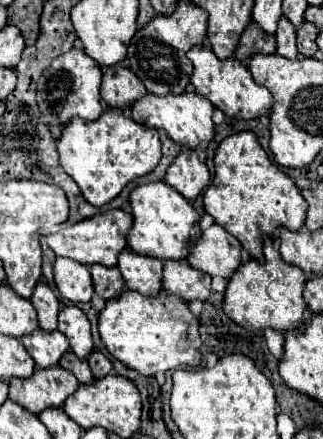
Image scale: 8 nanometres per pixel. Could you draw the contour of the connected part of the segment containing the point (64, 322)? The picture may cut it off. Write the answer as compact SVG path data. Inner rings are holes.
M65 306L59 312L59 330L69 338L71 350L77 354L77 358L83 360L93 352L89 320L77 306Z

